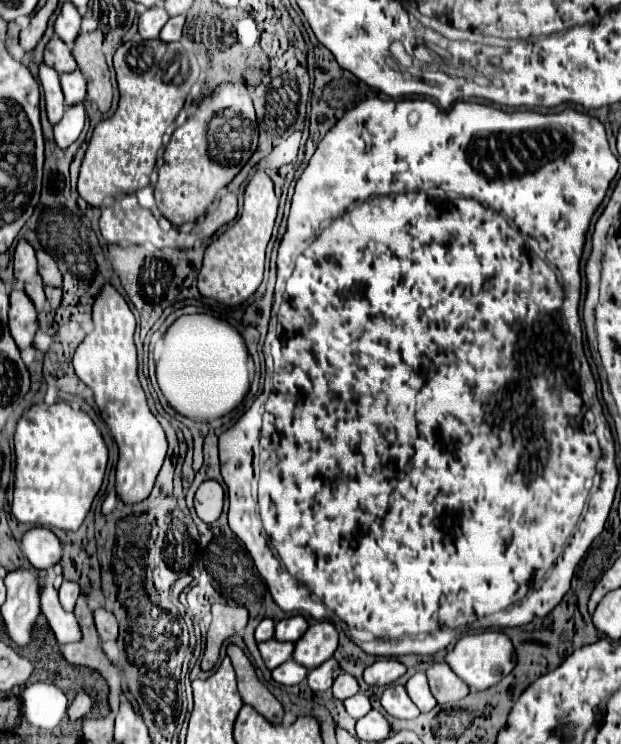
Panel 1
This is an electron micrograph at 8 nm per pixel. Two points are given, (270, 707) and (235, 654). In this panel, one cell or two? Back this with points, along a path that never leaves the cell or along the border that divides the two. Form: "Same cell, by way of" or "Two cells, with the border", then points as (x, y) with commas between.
Same cell, by way of (247, 683)

